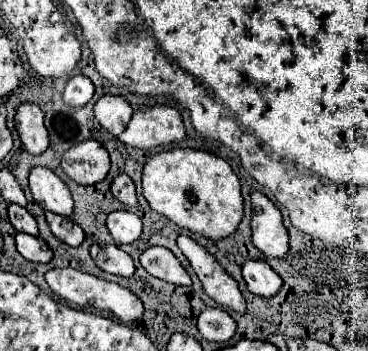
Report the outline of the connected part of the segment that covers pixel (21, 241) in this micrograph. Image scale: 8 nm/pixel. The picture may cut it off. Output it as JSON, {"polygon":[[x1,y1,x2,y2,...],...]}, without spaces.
{"polygon":[[16,233,16,249,24,259,34,263,48,263,52,259,52,249,46,245,46,241,26,233]]}

